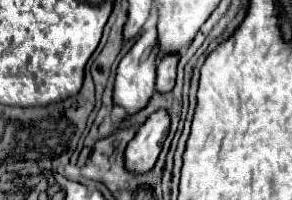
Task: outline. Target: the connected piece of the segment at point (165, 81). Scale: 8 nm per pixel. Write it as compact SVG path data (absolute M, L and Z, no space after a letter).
M167 56L167 60L159 60L157 64L157 92L167 94L175 86L175 76L177 76L177 56Z

